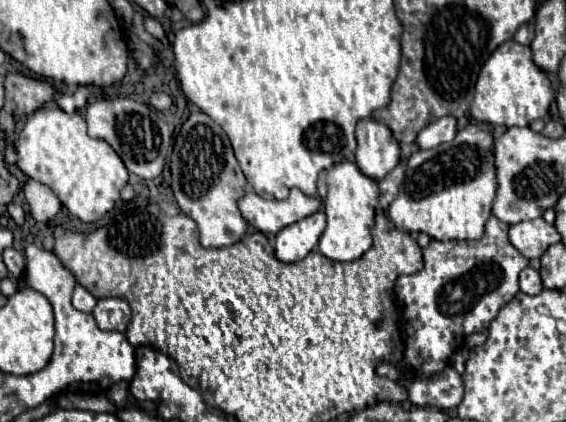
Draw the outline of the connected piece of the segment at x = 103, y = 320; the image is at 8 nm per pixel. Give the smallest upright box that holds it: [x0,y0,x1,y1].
[94,299,130,331]

